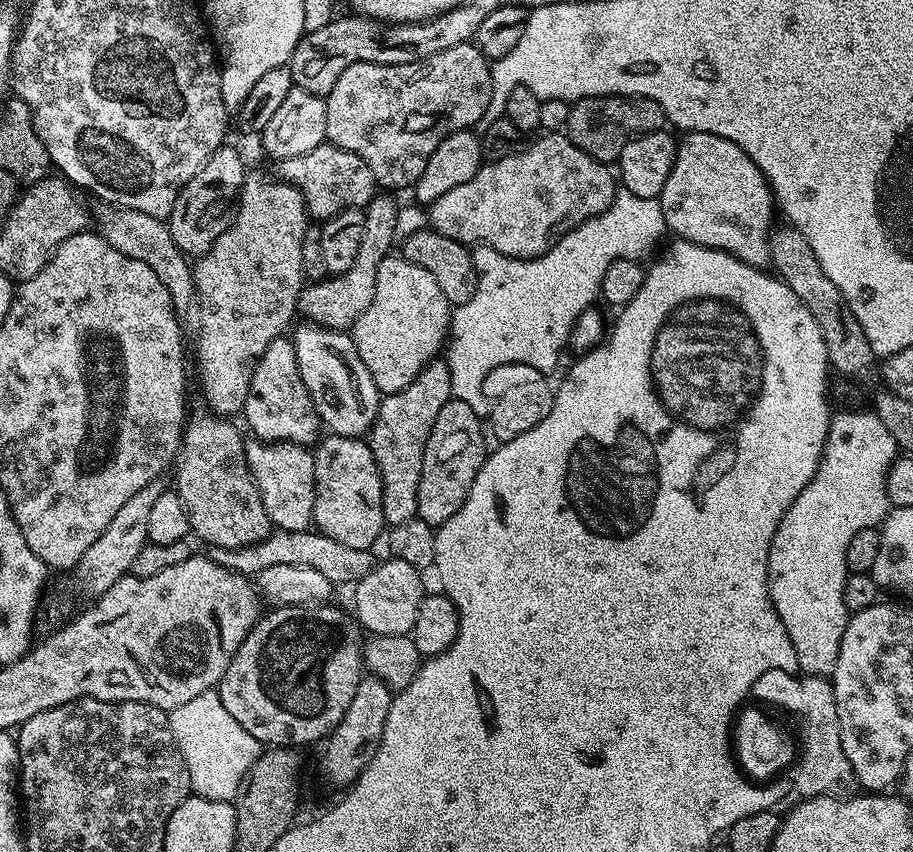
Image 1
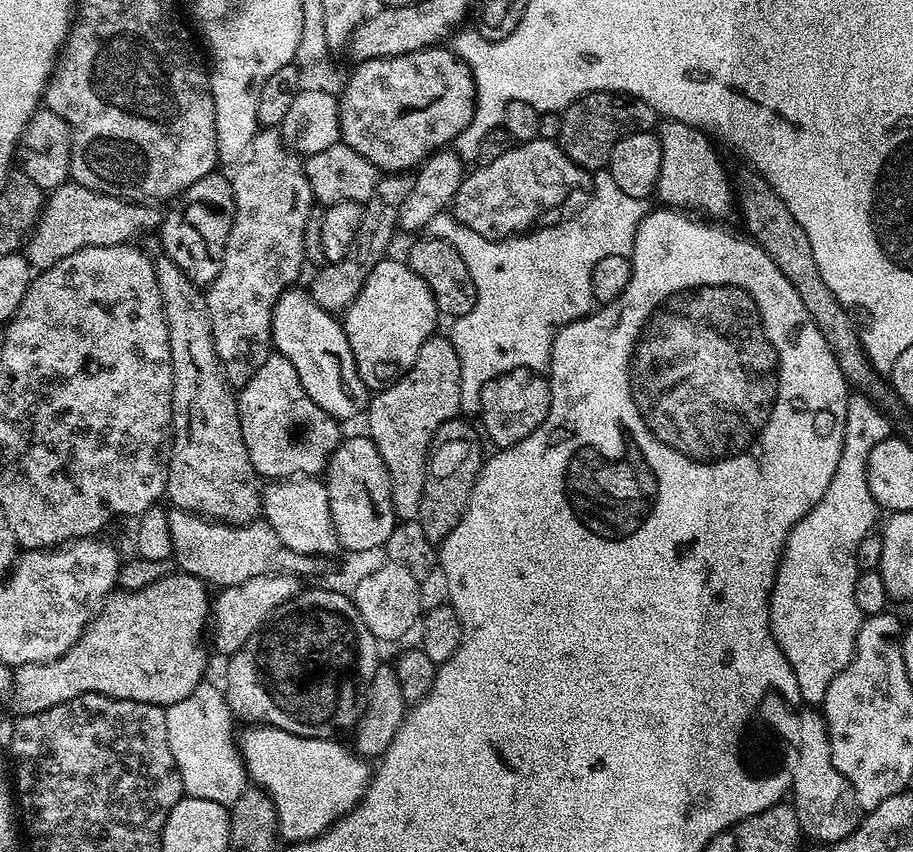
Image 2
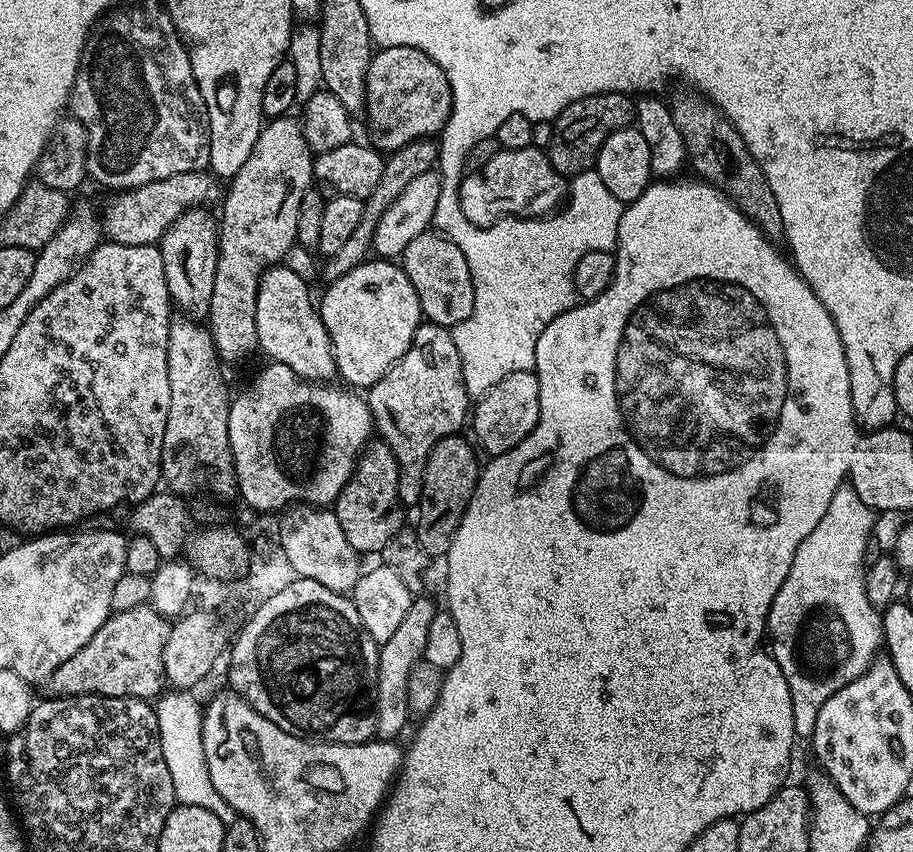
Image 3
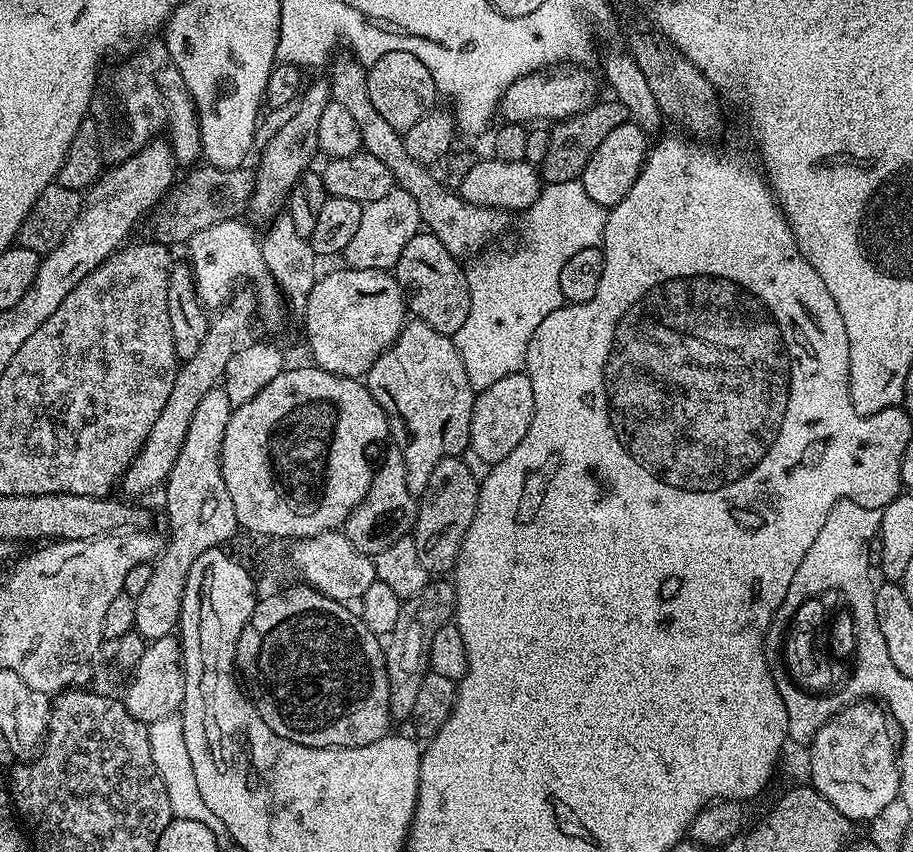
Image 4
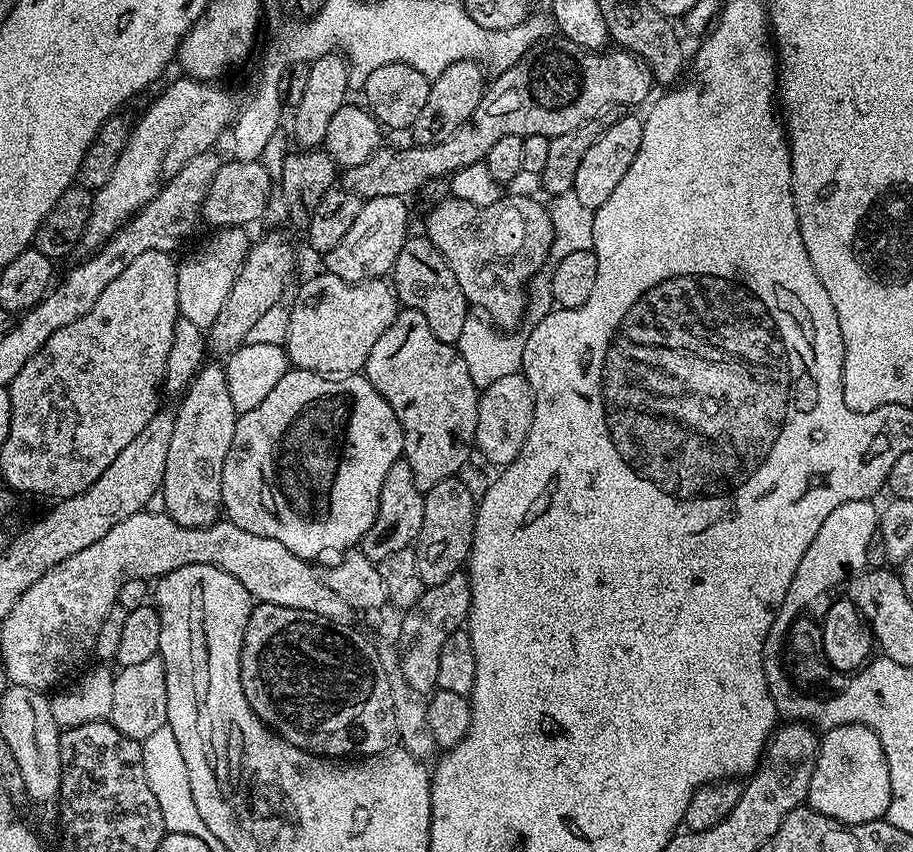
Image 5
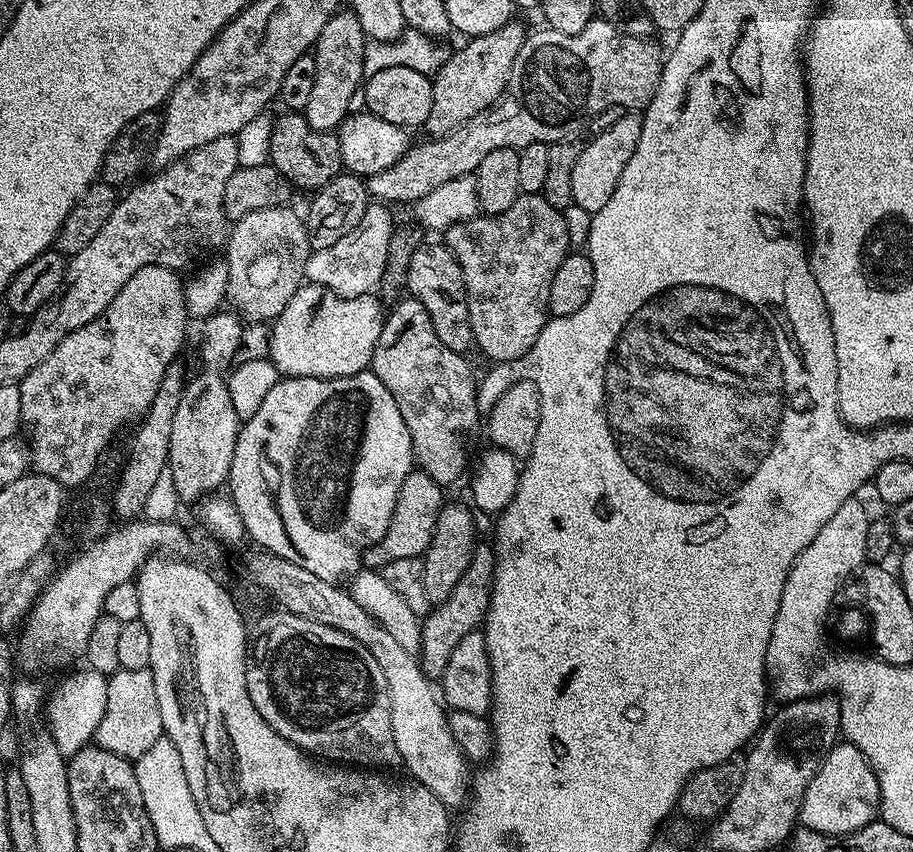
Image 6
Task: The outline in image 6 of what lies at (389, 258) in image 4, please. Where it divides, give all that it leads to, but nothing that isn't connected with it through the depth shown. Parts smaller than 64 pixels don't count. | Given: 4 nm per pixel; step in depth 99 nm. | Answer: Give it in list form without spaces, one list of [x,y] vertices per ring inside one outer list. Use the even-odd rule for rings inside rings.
[[[369,203],[366,214],[362,214],[362,222],[346,234],[346,238],[338,238],[334,246],[318,248],[308,253],[305,281],[329,288],[342,298],[358,298],[375,293],[380,287],[382,270],[386,270],[386,253],[390,251],[390,238],[394,231],[392,216],[383,203]]]

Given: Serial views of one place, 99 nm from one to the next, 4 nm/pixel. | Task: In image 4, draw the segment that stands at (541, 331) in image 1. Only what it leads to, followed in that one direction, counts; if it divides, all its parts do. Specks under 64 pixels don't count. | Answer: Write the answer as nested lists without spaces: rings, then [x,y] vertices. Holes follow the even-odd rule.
[[[580,179],[545,187],[523,216],[524,225],[514,252],[485,250],[466,268],[470,314],[454,339],[473,393],[494,386],[506,374],[525,371],[526,350],[530,338],[534,338],[534,330],[565,303],[560,285],[562,266],[578,250],[600,248],[608,221],[606,209],[586,194],[586,186],[582,186]]]

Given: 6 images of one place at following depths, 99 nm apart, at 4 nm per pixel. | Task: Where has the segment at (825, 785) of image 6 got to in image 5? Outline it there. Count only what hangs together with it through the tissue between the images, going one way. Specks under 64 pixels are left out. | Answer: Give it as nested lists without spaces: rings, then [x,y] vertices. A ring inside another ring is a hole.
[[[847,724],[829,728],[820,736],[807,807],[843,824],[861,824],[885,819],[891,797],[890,766],[886,766],[886,754],[878,734],[864,724]]]

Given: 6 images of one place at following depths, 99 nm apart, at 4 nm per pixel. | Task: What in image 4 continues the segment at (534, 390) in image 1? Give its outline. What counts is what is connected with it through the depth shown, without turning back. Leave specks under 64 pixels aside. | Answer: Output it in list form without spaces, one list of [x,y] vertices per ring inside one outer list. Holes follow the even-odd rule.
[[[527,371],[515,372],[506,374],[506,378],[494,382],[494,386],[486,386],[486,390],[475,393],[475,398],[468,446],[471,455],[476,455],[484,466],[491,466],[502,462],[502,458],[526,438],[526,430],[530,430],[534,418],[534,386]]]

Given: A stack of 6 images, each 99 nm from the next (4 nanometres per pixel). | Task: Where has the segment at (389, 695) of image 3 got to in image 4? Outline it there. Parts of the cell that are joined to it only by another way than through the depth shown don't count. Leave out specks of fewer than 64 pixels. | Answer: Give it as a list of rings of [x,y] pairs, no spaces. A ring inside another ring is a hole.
[[[448,578],[429,579],[424,589],[401,603],[398,620],[391,635],[387,637],[384,648],[384,665],[390,686],[390,714],[393,721],[411,721],[414,701],[418,699],[418,690],[422,687],[422,678],[430,671],[430,642],[434,642],[434,634],[438,634],[440,627],[453,619],[455,610],[456,585]]]

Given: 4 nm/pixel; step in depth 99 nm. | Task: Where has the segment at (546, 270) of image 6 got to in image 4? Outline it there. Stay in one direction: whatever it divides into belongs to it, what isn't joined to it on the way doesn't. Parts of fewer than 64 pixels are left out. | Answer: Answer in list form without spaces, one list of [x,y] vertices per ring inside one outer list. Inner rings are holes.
[[[337,55],[331,61],[330,69],[332,73],[326,76],[328,84],[332,87],[332,98],[338,101],[343,108],[354,118],[358,125],[358,134],[363,151],[374,154],[378,162],[386,165],[386,170],[390,170],[395,187],[406,190],[418,202],[421,225],[431,232],[450,254],[457,258],[475,257],[489,247],[491,240],[496,240],[508,228],[509,213],[503,208],[487,208],[466,202],[455,191],[452,192],[444,184],[439,184],[431,176],[429,169],[423,164],[419,164],[410,154],[406,154],[404,137],[382,114],[378,114],[374,102],[370,102],[370,86],[368,85],[368,68],[361,64],[359,60],[351,55]]]

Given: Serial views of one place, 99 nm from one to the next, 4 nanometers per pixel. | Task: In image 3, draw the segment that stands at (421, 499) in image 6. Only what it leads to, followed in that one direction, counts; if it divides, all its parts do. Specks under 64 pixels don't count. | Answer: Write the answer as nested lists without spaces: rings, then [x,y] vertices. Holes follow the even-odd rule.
[[[379,438],[369,439],[356,461],[356,468],[334,505],[346,542],[361,554],[379,553],[401,528],[405,527],[405,505],[398,498],[398,462],[394,450]]]

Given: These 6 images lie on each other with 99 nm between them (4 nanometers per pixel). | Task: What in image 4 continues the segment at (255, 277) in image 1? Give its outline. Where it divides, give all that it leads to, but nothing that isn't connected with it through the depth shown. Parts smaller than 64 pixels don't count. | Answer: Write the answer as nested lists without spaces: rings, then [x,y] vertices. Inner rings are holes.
[[[320,78],[303,89],[299,99],[298,111],[290,122],[280,124],[277,132],[268,140],[264,153],[260,156],[260,165],[254,168],[254,183],[252,185],[252,198],[250,212],[258,219],[268,222],[285,207],[286,197],[292,187],[305,172],[313,167],[312,159],[318,156],[318,122],[322,118],[328,103],[333,100],[332,87],[327,79]],[[280,208],[280,209],[279,209]]]

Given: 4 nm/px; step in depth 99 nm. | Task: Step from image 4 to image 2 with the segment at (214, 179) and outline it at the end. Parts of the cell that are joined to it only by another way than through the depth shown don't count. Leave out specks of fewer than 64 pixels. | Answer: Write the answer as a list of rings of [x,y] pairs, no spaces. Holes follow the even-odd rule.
[[[69,182],[51,189],[44,201],[44,210],[40,214],[40,220],[26,241],[26,255],[33,269],[43,270],[54,266],[62,258],[74,254],[83,248],[97,248],[98,246],[118,246],[135,241],[135,236],[143,232],[159,229],[162,219],[161,209],[148,202],[138,200],[123,200],[110,194],[102,194],[98,190],[90,190],[86,186],[75,182]]]

